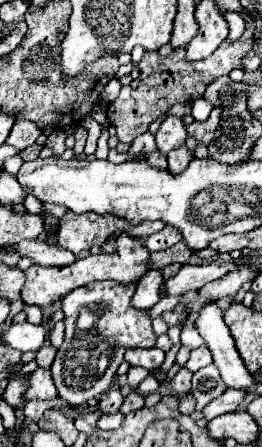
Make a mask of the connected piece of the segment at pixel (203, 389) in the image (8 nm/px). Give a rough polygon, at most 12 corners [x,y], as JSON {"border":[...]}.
{"border":[[215,364],[193,374],[191,394],[197,410],[221,396],[223,384]]}

